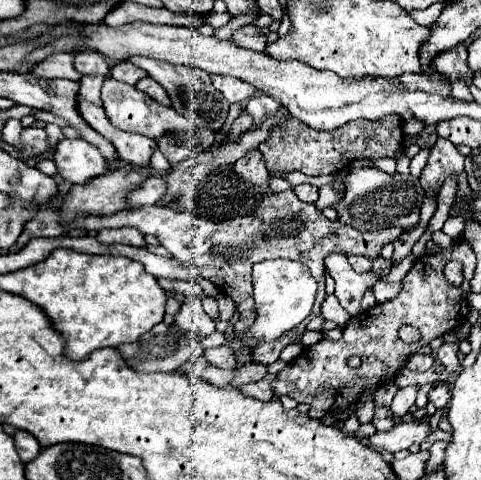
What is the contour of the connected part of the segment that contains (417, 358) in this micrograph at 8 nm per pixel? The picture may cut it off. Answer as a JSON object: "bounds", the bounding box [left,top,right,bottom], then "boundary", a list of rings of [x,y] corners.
{"bounds":[407,353,435,371],"boundary":[[[415,353],[409,357],[407,361],[407,367],[411,371],[427,371],[431,365],[435,363],[435,359],[431,355],[425,355],[425,353]]]}

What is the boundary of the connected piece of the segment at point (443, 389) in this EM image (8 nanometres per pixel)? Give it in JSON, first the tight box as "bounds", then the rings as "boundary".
{"bounds":[429,383,450,409],"boundary":[[[439,383],[435,389],[429,391],[429,399],[433,401],[433,405],[439,409],[440,404],[447,404],[450,399],[449,389],[445,383]]]}

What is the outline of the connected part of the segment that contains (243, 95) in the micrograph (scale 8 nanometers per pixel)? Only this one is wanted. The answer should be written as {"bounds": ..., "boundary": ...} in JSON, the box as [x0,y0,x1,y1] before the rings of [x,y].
{"bounds":[211,75,255,103],"boundary":[[[211,75],[213,87],[223,93],[223,97],[229,103],[245,103],[255,95],[253,85],[237,79],[237,77],[225,77],[225,75]]]}

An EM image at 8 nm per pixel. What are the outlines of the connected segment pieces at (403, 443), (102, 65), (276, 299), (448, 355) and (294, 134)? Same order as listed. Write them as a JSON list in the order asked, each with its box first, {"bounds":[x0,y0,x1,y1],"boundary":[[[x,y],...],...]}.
[{"bounds":[369,421,431,453],"boundary":[[[411,421],[411,423],[395,423],[387,433],[375,433],[369,437],[369,447],[375,451],[389,451],[397,453],[401,449],[409,449],[413,443],[423,443],[431,435],[431,425],[425,421]]]},{"bounds":[75,53,109,75],"boundary":[[[77,53],[75,55],[75,69],[81,75],[109,75],[109,65],[101,53]]]},{"bounds":[227,259,317,353],"boundary":[[[273,259],[273,261],[263,261],[253,267],[253,285],[255,285],[255,309],[257,309],[257,319],[247,329],[245,333],[231,333],[227,343],[229,347],[239,353],[243,349],[253,351],[259,343],[269,343],[279,339],[283,333],[295,329],[309,313],[315,301],[317,293],[317,281],[309,273],[305,265],[299,261],[289,261],[289,259]]]},{"bounds":[437,334,463,375],"boundary":[[[456,334],[456,336],[458,342],[444,343],[437,351],[437,358],[444,366],[446,366],[445,372],[448,375],[451,375],[461,368],[460,360],[457,357],[457,352],[459,350],[459,344],[463,339],[458,334]]]},{"bounds":[261,115,403,175],"boundary":[[[389,115],[377,121],[351,121],[335,131],[315,131],[297,119],[287,119],[281,127],[273,129],[267,141],[261,143],[261,153],[265,157],[267,169],[273,175],[301,171],[305,175],[331,175],[355,159],[381,159],[395,157],[403,147],[403,127],[401,117]]]}]

